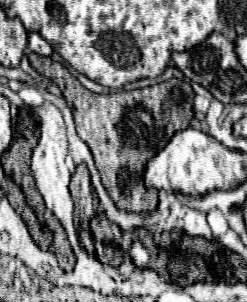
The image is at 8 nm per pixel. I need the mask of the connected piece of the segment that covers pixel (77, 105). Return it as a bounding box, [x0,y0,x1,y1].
[28,53,194,213]

